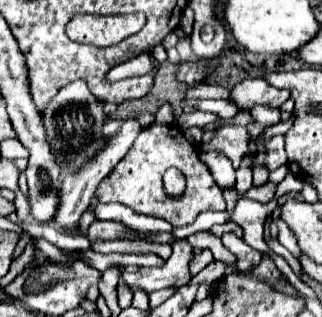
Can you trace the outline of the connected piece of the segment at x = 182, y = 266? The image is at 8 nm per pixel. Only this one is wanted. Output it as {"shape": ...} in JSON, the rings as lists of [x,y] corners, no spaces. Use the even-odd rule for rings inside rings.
{"shape":[[[183,239],[173,243],[173,255],[163,267],[141,267],[133,273],[133,283],[141,283],[141,289],[151,293],[163,287],[181,287],[191,281],[189,261],[193,257],[193,247]]]}

